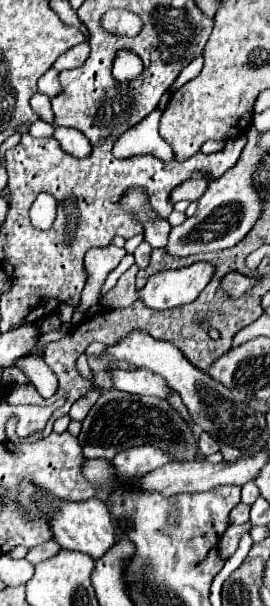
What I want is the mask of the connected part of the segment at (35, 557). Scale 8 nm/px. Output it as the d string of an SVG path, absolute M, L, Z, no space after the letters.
M51 540L51 542L45 542L45 544L39 544L39 546L31 548L29 554L27 554L27 560L29 560L31 564L39 564L39 562L45 562L45 560L53 558L59 550L61 550L61 546Z

